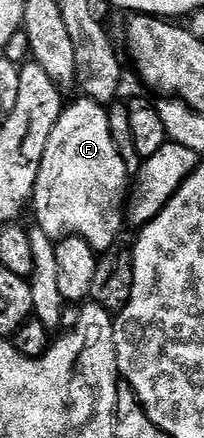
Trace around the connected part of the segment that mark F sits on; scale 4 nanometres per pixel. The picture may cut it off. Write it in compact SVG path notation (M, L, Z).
M79 96L78 101L74 101L63 108L60 119L56 123L56 127L52 127L52 135L48 139L48 147L44 147L44 159L40 163L40 175L36 179L36 187L32 198L32 210L34 209L34 217L37 228L44 231L45 235L53 239L61 239L64 237L79 237L89 243L96 251L101 251L112 247L123 236L124 218L126 215L127 196L128 196L128 174L124 167L124 159L120 159L120 151L116 151L116 143L112 143L112 131L108 127L108 109L107 106L90 101L86 97Z

